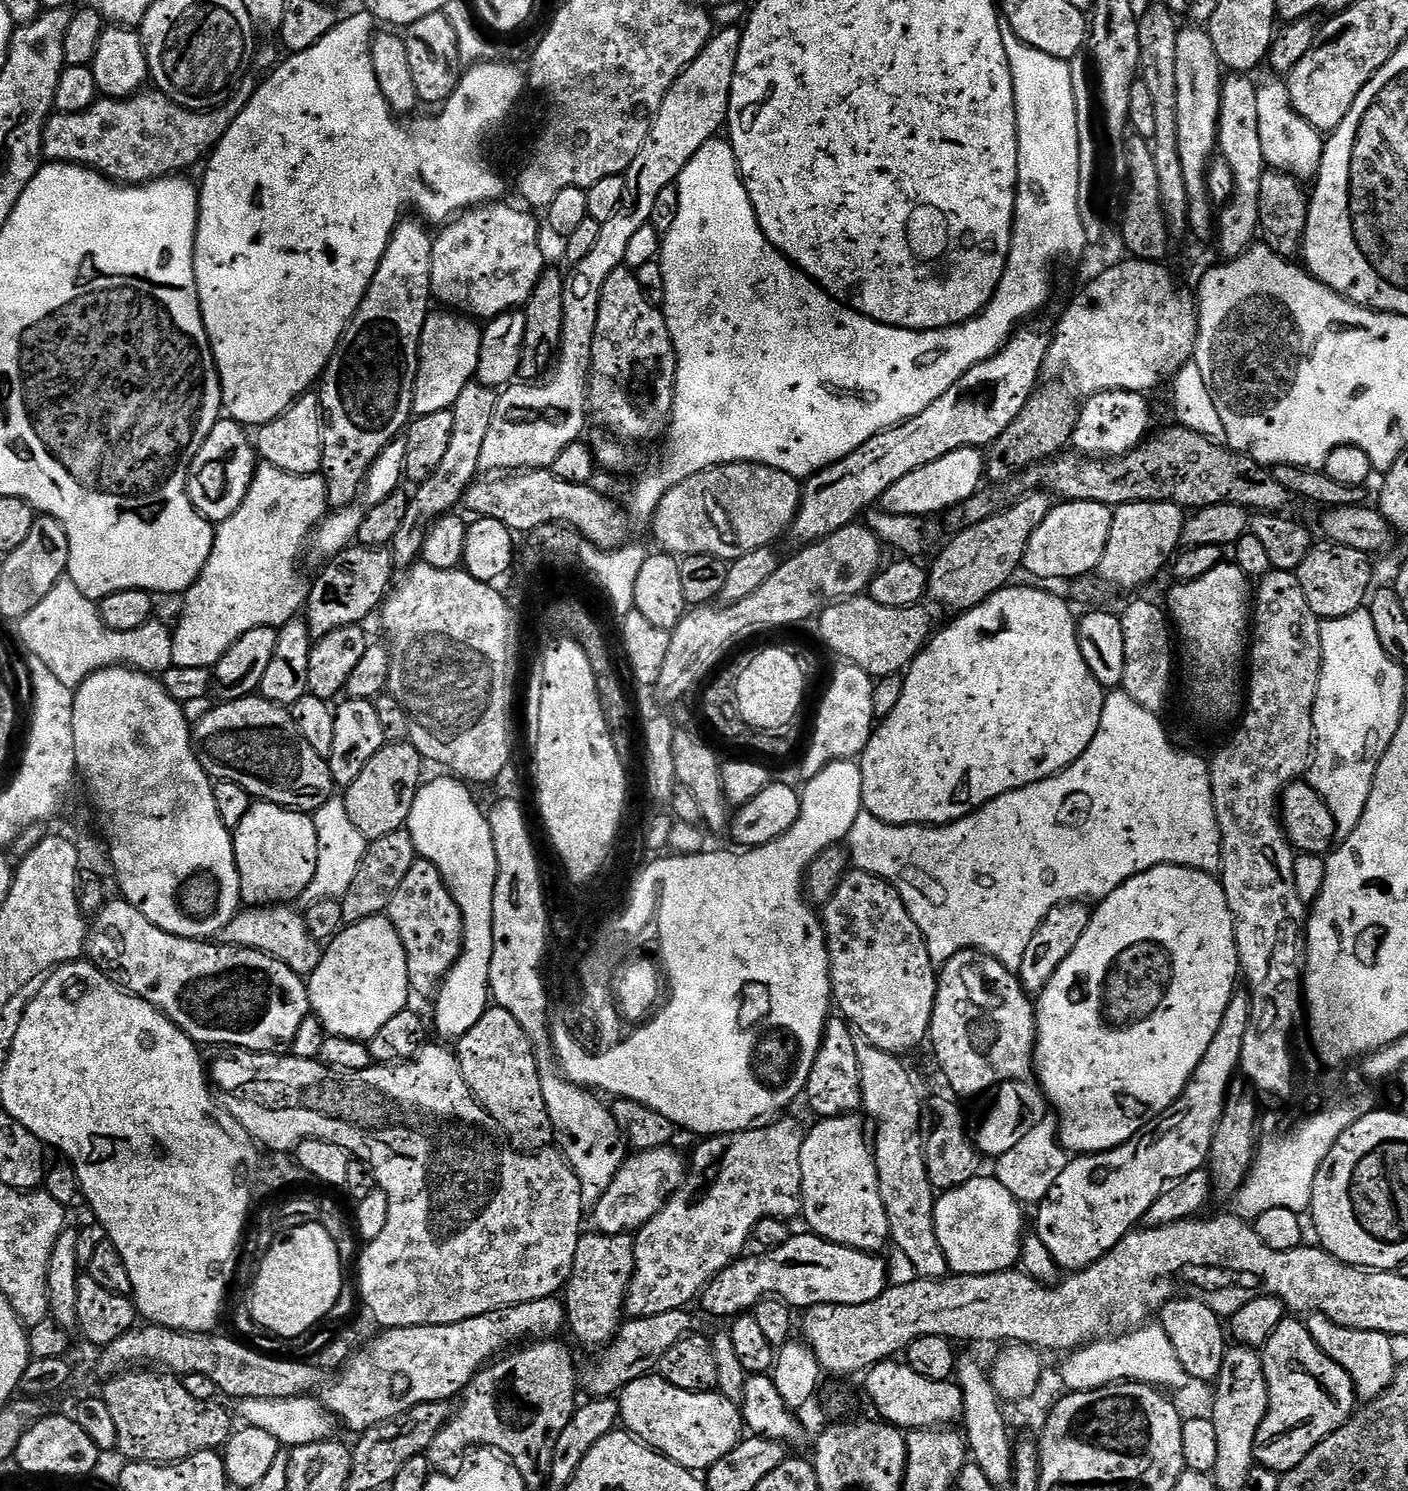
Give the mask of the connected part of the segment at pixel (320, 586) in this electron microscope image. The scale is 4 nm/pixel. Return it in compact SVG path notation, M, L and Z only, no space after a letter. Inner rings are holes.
M351 546L325 564L328 565L321 570L320 577L311 581L306 601L308 635L313 638L345 628L347 624L363 625L364 619L383 605L394 584L394 565L388 548Z

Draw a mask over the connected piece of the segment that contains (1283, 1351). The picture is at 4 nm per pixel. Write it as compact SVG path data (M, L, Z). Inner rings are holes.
M1285 1318L1281 1320L1280 1325L1274 1330L1274 1334L1270 1334L1270 1338L1265 1342L1262 1349L1262 1359L1264 1361L1264 1381L1268 1387L1268 1409L1266 1416L1262 1418L1262 1424L1258 1426L1256 1434L1256 1441L1254 1442L1254 1460L1261 1468L1268 1469L1269 1472L1283 1474L1289 1472L1294 1466L1298 1466L1298 1462L1302 1462L1302 1458L1306 1458L1306 1454L1310 1454L1310 1450L1314 1450L1319 1444L1324 1441L1327 1436L1334 1434L1343 1424L1347 1424L1350 1417L1353 1415L1354 1407L1357 1403L1356 1394L1352 1386L1352 1380L1340 1366L1335 1364L1314 1342L1314 1338L1310 1338L1308 1333L1307 1323L1301 1322L1300 1324L1296 1318Z

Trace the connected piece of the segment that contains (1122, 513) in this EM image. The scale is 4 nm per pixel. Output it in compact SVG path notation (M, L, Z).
M1139 500L1119 505L1112 514L1110 538L1098 569L1099 579L1112 588L1136 588L1150 583L1177 555L1185 519L1185 509L1165 500Z

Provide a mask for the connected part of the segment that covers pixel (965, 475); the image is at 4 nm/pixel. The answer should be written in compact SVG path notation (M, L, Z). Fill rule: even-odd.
M963 448L938 458L938 462L930 462L930 466L922 466L922 470L914 470L906 474L906 478L898 478L886 494L878 502L884 512L895 516L927 516L935 517L935 512L944 512L947 508L959 509L970 497L981 491L986 480L986 456L981 449Z

